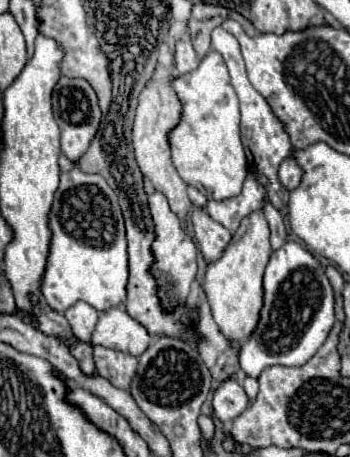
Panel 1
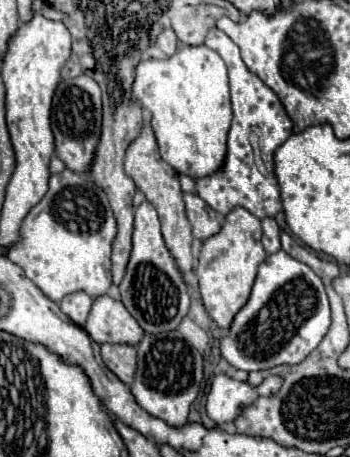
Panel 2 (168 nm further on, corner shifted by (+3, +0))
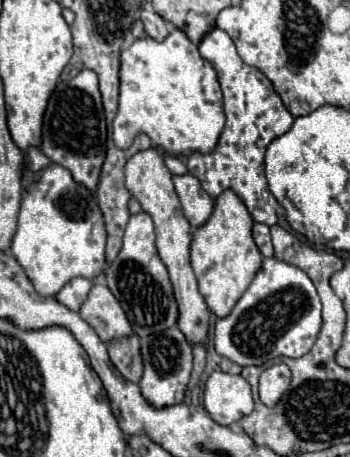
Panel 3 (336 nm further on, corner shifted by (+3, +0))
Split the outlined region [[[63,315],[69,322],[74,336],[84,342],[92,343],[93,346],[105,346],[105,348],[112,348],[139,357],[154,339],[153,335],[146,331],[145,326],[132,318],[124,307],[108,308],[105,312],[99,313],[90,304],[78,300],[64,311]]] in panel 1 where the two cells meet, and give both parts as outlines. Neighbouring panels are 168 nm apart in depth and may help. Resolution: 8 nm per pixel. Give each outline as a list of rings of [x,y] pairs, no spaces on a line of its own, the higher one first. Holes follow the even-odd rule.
[[[78,300],[64,311],[63,315],[69,322],[74,336],[79,340],[91,343],[92,332],[99,318],[98,310],[83,300]]]
[[[115,307],[99,313],[91,343],[139,357],[153,339],[145,326],[132,318],[124,307]]]

